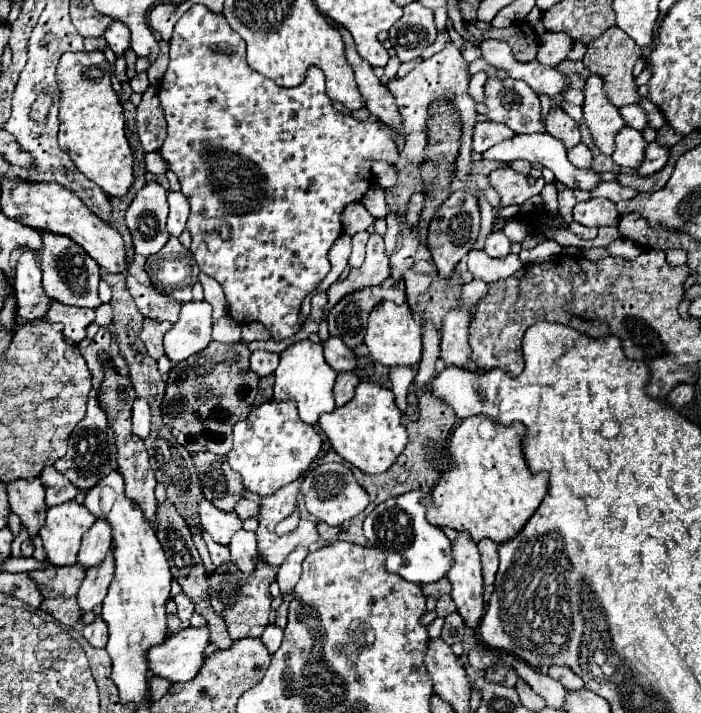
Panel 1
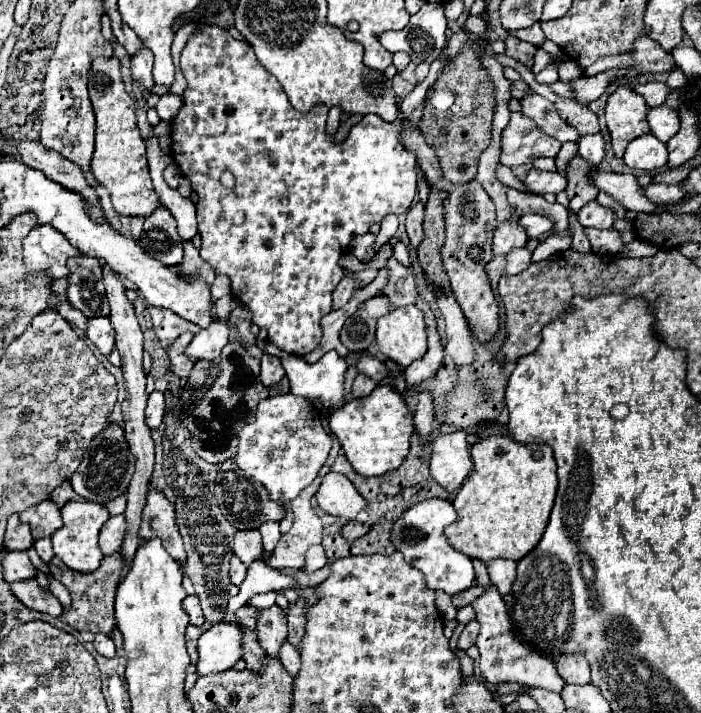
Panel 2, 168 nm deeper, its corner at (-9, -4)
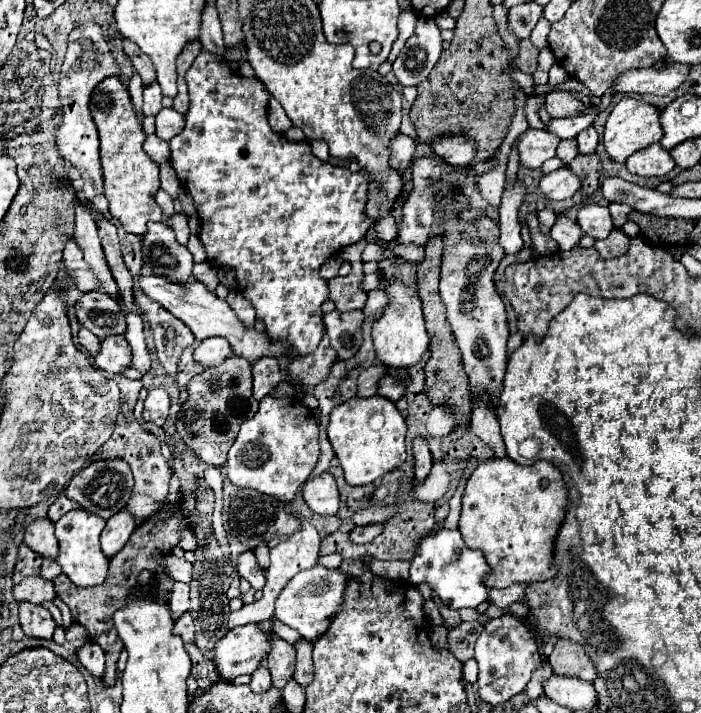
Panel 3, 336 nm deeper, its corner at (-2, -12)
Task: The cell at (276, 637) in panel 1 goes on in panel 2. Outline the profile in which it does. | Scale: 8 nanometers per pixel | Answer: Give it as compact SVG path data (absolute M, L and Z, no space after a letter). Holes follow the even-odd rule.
M285 642L283 648L281 648L281 658L279 660L283 662L283 666L287 668L287 672L293 678L299 674L299 670L301 670L301 658L299 658L299 650L295 646L291 646L289 642Z

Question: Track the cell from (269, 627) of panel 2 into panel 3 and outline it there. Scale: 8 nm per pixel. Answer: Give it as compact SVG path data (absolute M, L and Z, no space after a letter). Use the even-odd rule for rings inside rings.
M272 634L272 648L268 652L266 662L268 662L268 670L272 674L272 684L276 688L284 688L284 684L292 678L294 660L296 660L294 646L288 644L286 640L282 640L280 636Z

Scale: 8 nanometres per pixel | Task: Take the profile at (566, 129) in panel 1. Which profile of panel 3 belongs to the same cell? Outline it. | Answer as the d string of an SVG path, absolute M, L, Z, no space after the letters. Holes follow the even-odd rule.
M554 90L546 96L546 110L552 118L572 118L572 116L580 116L580 112L586 112L586 106L572 98L568 92L564 90Z

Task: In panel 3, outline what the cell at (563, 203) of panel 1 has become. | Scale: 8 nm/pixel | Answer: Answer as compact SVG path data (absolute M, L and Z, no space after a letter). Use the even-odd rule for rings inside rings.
M578 154L578 156L568 164L568 168L570 168L572 172L576 172L576 176L580 176L580 180L582 180L582 188L580 188L580 190L582 190L586 196L590 196L590 194L598 188L600 160L598 160L596 154L592 154L592 156L582 156L582 154Z

